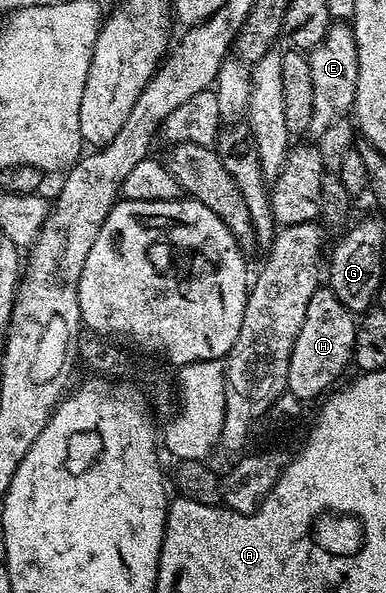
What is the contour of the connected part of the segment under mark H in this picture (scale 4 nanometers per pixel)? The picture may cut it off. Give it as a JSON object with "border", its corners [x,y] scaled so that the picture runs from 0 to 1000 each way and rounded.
{"border":[[[850,482],[824,484],[801,508],[790,541],[751,599],[741,654],[746,664],[764,668],[782,680],[795,680],[837,659],[850,661],[912,607],[920,558],[917,530],[899,523]]]}

